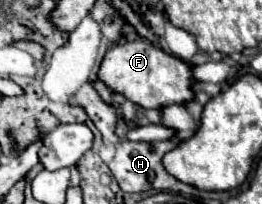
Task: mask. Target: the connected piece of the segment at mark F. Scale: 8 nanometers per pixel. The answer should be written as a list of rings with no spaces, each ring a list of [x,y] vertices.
[[[140,38],[134,42],[118,42],[108,48],[98,78],[112,90],[142,108],[162,108],[166,104],[186,104],[192,100],[192,68],[190,64],[156,48],[150,40]]]

